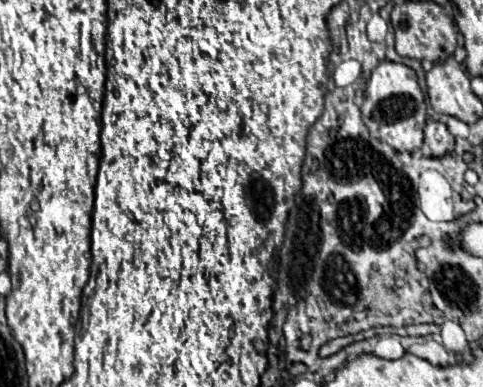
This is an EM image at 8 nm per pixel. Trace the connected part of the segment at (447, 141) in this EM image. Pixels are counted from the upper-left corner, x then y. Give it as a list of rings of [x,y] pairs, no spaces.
[[[426,121],[424,127],[424,145],[422,145],[422,153],[426,157],[442,157],[446,153],[454,151],[454,137],[448,131],[448,127],[440,121]]]

